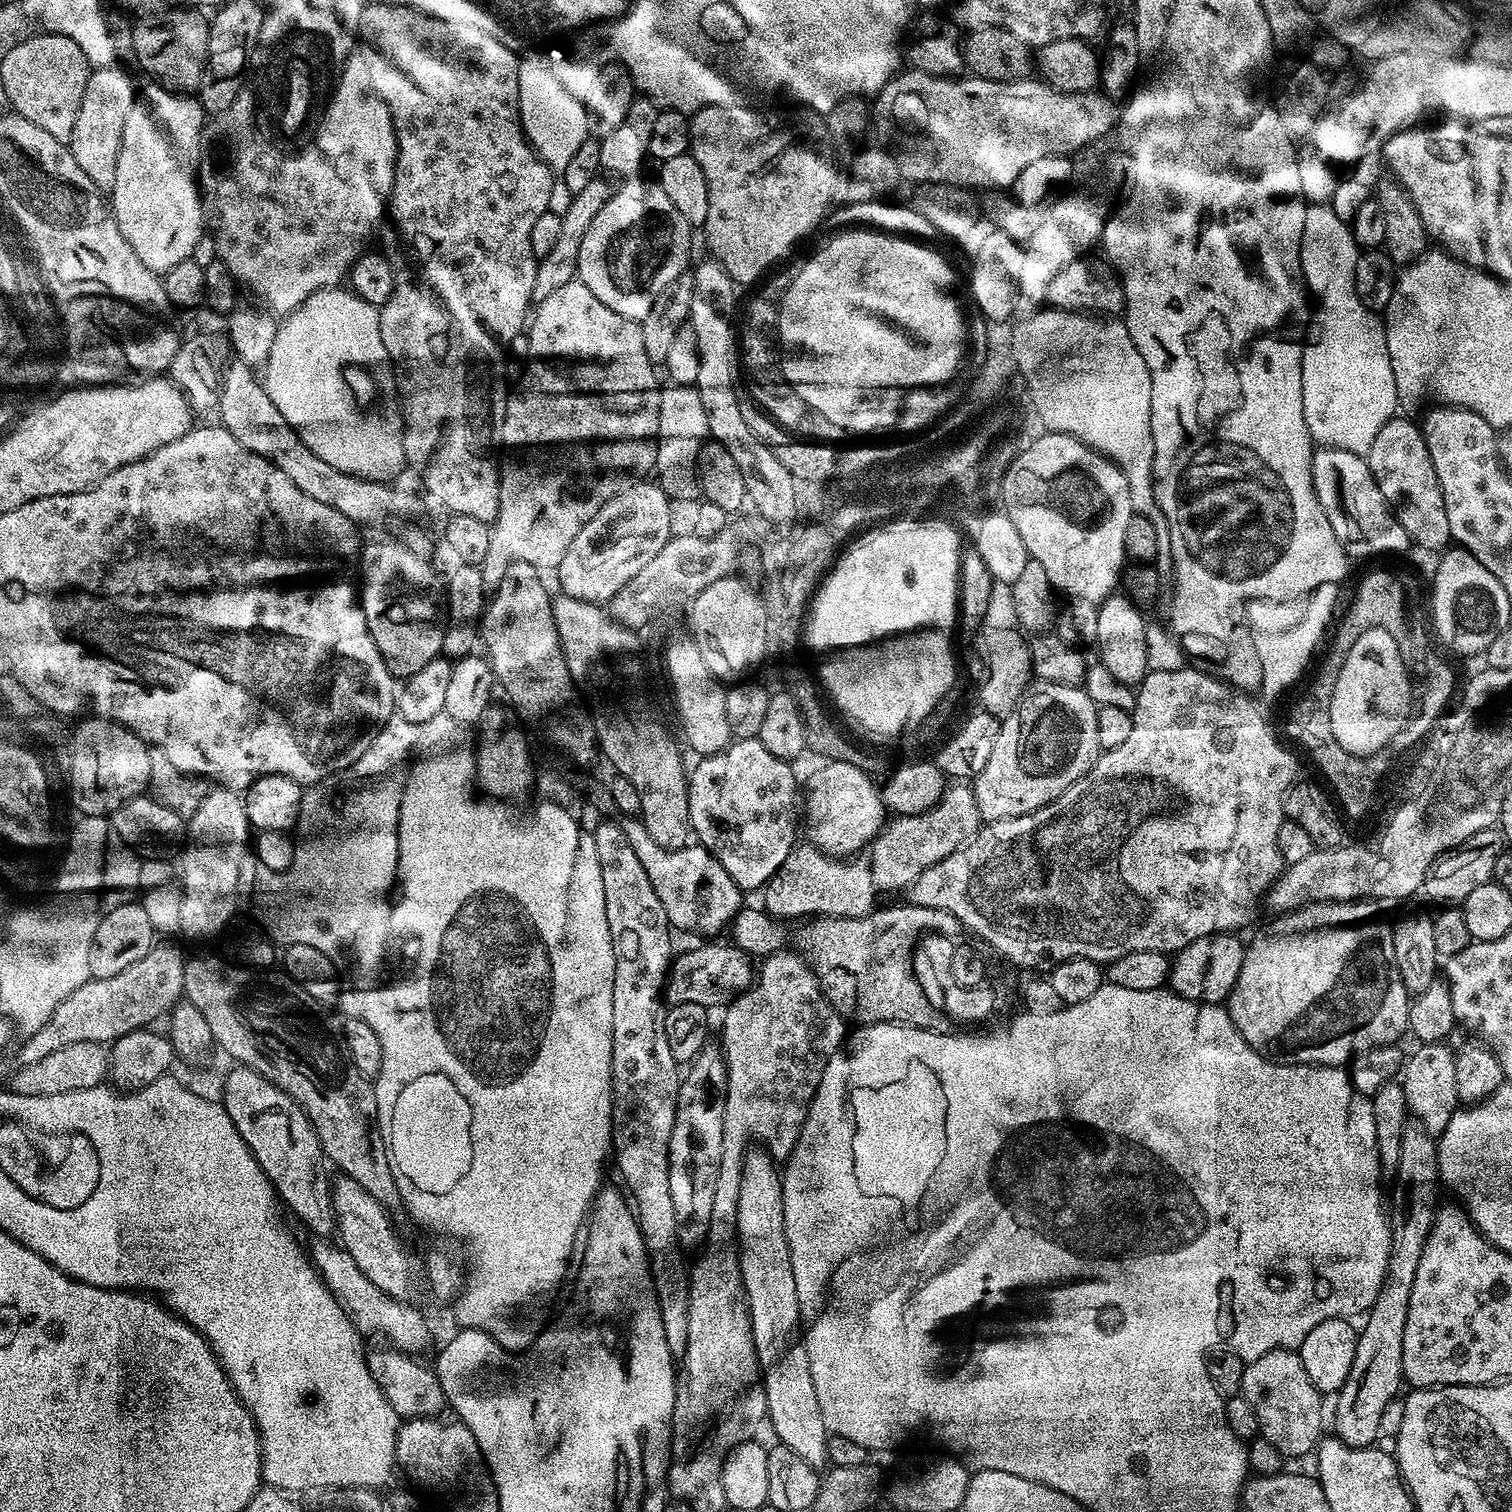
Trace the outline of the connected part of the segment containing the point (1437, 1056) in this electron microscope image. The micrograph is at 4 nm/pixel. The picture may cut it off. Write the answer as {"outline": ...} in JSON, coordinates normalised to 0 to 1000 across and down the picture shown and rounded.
{"outline":[[[940,690],[929,702],[927,716],[933,740],[952,753],[964,734],[964,718],[962,711],[962,695],[957,690]]]}

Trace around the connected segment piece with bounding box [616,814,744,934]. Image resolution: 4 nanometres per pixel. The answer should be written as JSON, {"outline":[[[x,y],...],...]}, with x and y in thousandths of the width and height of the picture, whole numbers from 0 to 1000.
{"outline":[[[420,539],[411,540],[413,540],[408,544],[408,548],[427,575],[431,586],[440,601],[442,612],[446,616],[462,616],[464,618],[479,616],[492,598],[490,585],[480,574],[464,558],[454,558],[447,563],[440,563],[434,560],[431,554],[427,554],[425,546]]]}

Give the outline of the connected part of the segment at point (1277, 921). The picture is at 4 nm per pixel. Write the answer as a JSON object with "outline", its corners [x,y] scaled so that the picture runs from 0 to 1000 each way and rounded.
{"outline":[[[895,599],[893,601],[867,601],[866,602],[858,602],[858,604],[853,604],[853,606],[845,606],[838,609],[839,616],[836,616],[834,619],[831,619],[827,622],[825,622],[823,634],[821,635],[821,642],[819,642],[819,647],[816,649],[816,655],[813,657],[811,666],[813,673],[816,676],[816,679],[819,681],[819,684],[821,684],[821,687],[828,692],[830,696],[835,697],[839,701],[843,701],[845,704],[876,704],[877,705],[882,705],[883,706],[891,704],[892,702],[899,698],[901,696],[905,696],[907,693],[917,693],[923,691],[926,685],[932,682],[931,668],[933,663],[933,657],[930,655],[930,652],[927,649],[927,644],[925,644],[925,636],[922,634],[922,620],[921,620],[921,611],[915,609],[913,606],[913,603],[910,599]]]}

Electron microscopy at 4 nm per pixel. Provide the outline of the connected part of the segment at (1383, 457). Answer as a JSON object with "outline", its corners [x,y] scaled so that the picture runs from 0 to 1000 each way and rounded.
{"outline":[[[928,271],[924,272],[911,284],[911,290],[909,290],[907,300],[903,303],[909,311],[909,316],[917,329],[918,334],[922,337],[924,343],[929,346],[930,351],[937,358],[950,357],[955,354],[955,322],[954,321],[954,311],[951,311],[951,303],[948,300],[947,290],[944,288],[944,283],[935,279]]]}

